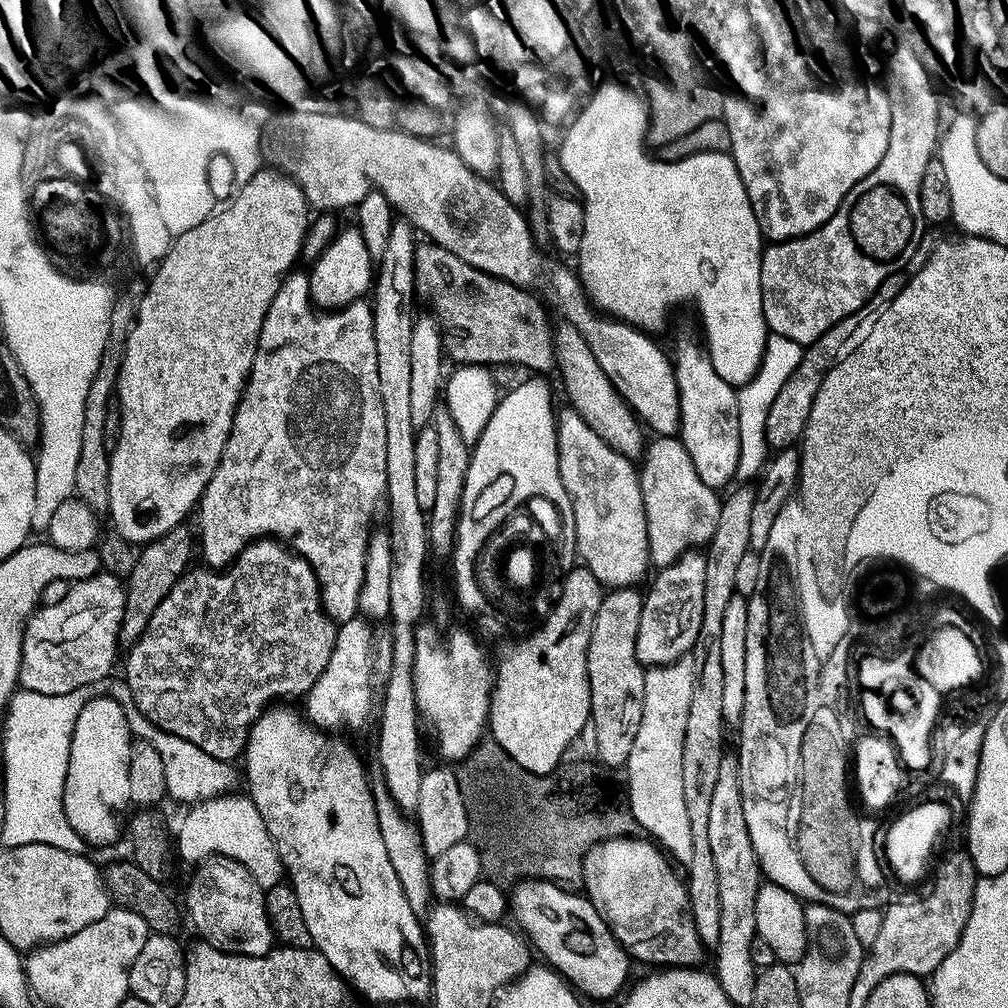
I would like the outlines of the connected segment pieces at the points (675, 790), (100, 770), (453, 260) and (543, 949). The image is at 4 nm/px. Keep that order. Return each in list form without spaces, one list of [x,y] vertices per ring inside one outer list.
[[[688,658],[645,671],[642,720],[630,749],[631,767],[626,772],[626,778],[628,778],[626,803],[631,808],[637,825],[641,829],[645,828],[649,832],[645,833],[680,866],[688,865],[694,858],[694,846],[690,838],[690,817],[686,814],[686,801],[684,791],[682,791],[682,742],[686,739],[686,717],[690,711],[690,694],[694,694],[695,681],[696,666]]]
[[[98,696],[95,700],[86,702],[86,706],[82,706],[82,714],[78,714],[76,719],[70,746],[70,762],[64,783],[64,809],[70,826],[84,839],[85,845],[112,844],[119,838],[120,832],[122,836],[120,811],[130,804],[128,794],[133,743],[124,708],[118,706],[118,702],[114,702],[109,696]]]
[[[420,242],[416,245],[415,287],[428,295],[432,303],[431,311],[442,329],[443,351],[452,364],[483,365],[521,364],[524,368],[533,368],[533,373],[548,374],[556,363],[554,328],[548,325],[548,316],[540,305],[540,300],[526,288],[518,288],[505,280],[476,269],[446,249],[431,242]]]
[[[529,878],[519,881],[510,892],[511,915],[516,915],[517,922],[528,931],[527,939],[530,941],[531,947],[535,951],[537,948],[549,960],[545,961],[559,972],[577,993],[583,994],[585,997],[587,997],[586,995],[593,996],[596,1000],[608,1000],[624,983],[626,983],[625,985],[629,983],[630,957],[620,947],[620,943],[614,938],[614,934],[608,929],[606,922],[598,914],[598,910],[594,910],[587,895],[575,896],[574,893],[567,892],[564,888],[567,887],[550,880]]]

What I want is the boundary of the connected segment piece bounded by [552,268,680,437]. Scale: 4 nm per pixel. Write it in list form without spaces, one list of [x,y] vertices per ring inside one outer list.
[[[560,268],[552,276],[552,298],[560,307],[565,321],[576,328],[578,334],[590,348],[590,353],[602,368],[602,373],[610,380],[627,401],[641,425],[653,428],[657,437],[676,436],[680,430],[680,395],[676,385],[673,363],[664,357],[664,352],[655,344],[649,333],[625,324],[623,320],[609,318],[601,314],[590,303],[580,277],[575,271]]]

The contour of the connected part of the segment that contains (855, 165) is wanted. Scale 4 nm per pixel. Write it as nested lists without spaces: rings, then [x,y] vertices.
[[[764,8],[758,12],[755,13],[747,32],[731,45],[733,48],[728,56],[728,80],[732,83],[732,93],[728,92],[724,96],[722,123],[728,127],[728,140],[732,143],[730,155],[742,178],[742,186],[746,186],[746,194],[750,198],[750,206],[754,210],[754,218],[760,227],[761,237],[768,242],[779,242],[792,240],[796,236],[805,236],[821,228],[834,214],[834,210],[838,210],[842,198],[846,198],[848,191],[859,180],[866,178],[866,174],[870,174],[874,166],[878,166],[890,142],[890,102],[888,93],[883,87],[867,88],[856,80],[844,80],[841,84],[823,84],[815,66],[812,65],[811,58],[800,49],[800,44],[796,41],[796,32],[792,29],[787,14],[780,8]]]

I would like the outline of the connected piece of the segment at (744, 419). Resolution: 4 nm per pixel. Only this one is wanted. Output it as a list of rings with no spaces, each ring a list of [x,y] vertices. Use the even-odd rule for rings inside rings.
[[[769,335],[764,349],[764,357],[760,359],[760,369],[753,374],[750,383],[739,389],[738,430],[740,431],[740,453],[738,454],[738,468],[736,470],[737,481],[750,482],[748,480],[756,475],[756,477],[759,477],[765,471],[766,457],[764,458],[764,455],[767,454],[768,456],[770,452],[764,437],[766,414],[770,410],[770,402],[774,402],[778,390],[782,390],[786,378],[790,378],[790,374],[794,374],[803,353],[804,348],[798,342],[794,342],[790,338]]]

